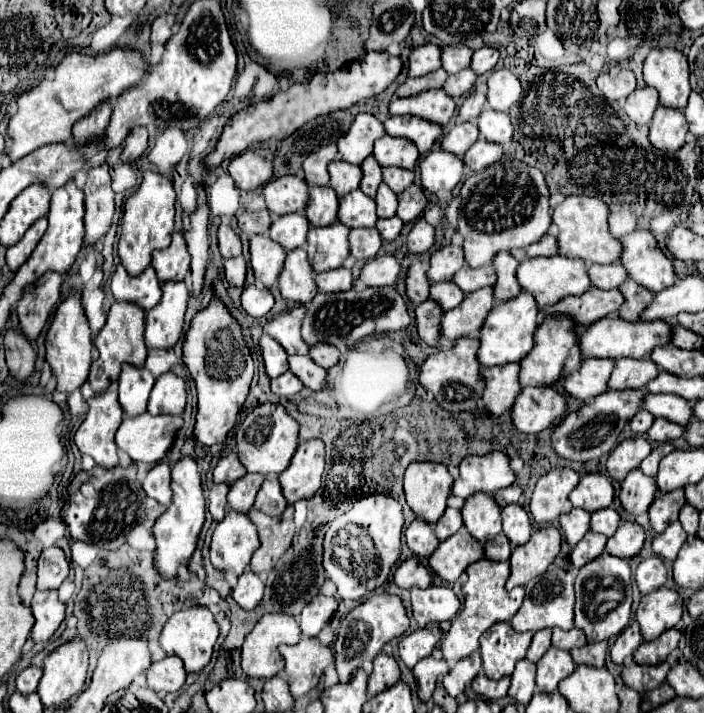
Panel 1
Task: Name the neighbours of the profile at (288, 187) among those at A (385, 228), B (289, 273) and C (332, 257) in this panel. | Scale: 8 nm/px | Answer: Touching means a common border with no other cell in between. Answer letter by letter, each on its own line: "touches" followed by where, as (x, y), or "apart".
A: apart
B: apart
C: apart

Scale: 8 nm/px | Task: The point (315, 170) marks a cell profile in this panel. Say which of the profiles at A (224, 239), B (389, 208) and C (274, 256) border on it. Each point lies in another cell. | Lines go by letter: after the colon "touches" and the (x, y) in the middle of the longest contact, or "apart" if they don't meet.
A: apart
B: apart
C: apart

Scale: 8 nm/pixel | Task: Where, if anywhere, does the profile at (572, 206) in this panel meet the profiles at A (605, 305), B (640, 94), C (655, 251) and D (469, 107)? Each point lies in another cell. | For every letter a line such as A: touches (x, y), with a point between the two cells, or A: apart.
A: apart
B: apart
C: touches (621, 252)
D: apart

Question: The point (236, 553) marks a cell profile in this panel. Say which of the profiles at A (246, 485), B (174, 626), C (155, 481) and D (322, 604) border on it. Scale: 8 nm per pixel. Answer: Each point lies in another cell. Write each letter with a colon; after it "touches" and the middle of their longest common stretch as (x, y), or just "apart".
A: touches (237, 509)
B: apart
C: apart
D: apart

